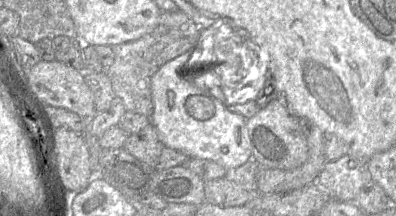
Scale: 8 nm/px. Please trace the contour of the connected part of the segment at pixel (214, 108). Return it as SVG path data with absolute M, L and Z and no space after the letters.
M187 51L163 64L151 78L151 97L153 111L150 121L153 124L160 141L167 147L177 150L189 158L211 160L223 166L228 171L245 164L252 159L251 144L246 128L246 119L229 110L232 106L225 106L221 101L197 88L189 78L190 67L186 63L191 56Z

